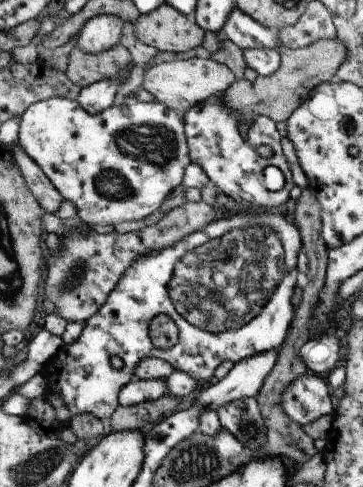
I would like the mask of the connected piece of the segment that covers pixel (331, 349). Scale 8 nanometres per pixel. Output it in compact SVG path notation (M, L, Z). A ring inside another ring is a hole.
M332 333L310 337L299 351L299 357L304 365L318 375L322 373L327 375L331 369L336 367L336 363L342 359L344 354L342 340Z

